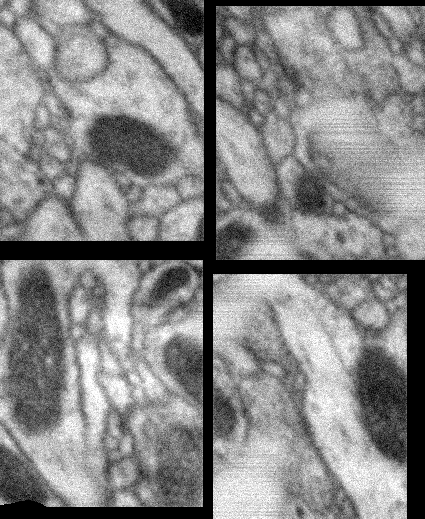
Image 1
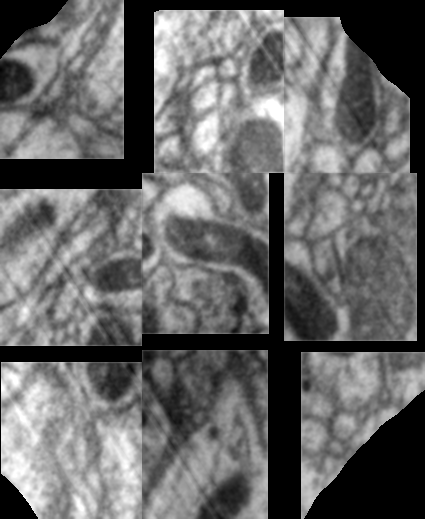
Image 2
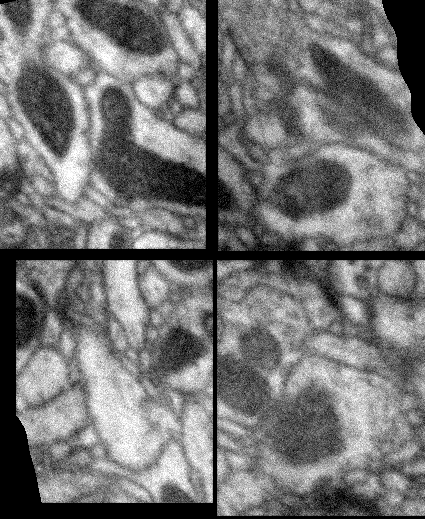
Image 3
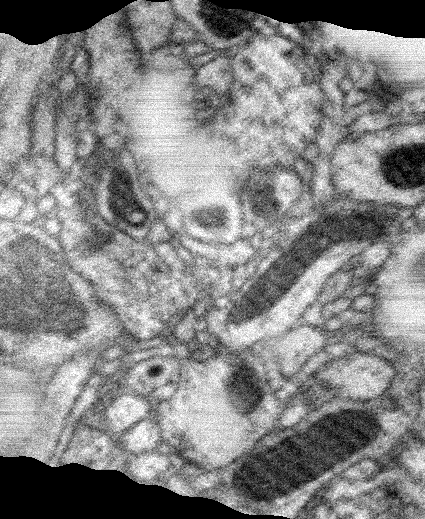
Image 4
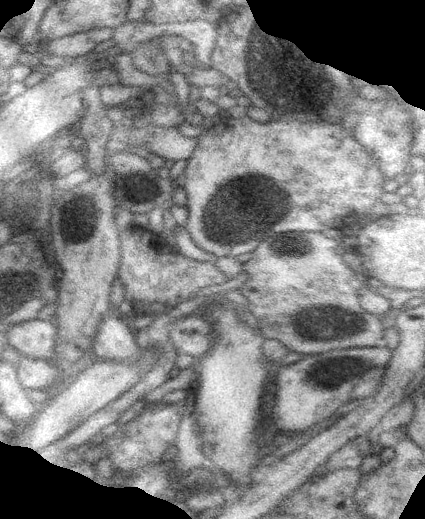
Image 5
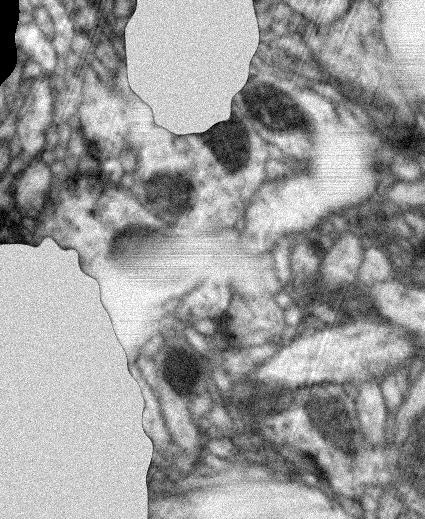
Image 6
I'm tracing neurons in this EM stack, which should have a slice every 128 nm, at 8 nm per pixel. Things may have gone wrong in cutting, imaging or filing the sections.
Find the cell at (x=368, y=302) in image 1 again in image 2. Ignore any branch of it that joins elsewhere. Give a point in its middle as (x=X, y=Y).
(x=311, y=434)

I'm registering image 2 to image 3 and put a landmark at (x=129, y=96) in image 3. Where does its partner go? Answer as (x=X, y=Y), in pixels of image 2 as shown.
(x=298, y=139)

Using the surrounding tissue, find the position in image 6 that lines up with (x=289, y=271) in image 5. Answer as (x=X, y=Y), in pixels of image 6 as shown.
(x=191, y=186)

